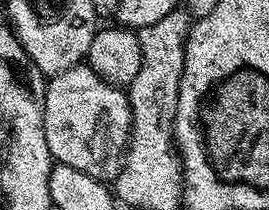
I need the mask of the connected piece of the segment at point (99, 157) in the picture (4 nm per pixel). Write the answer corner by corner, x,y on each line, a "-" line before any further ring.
86,63
54,74
46,83
44,136
56,163
67,164
104,182
114,179
123,168
132,121
126,91
103,81

